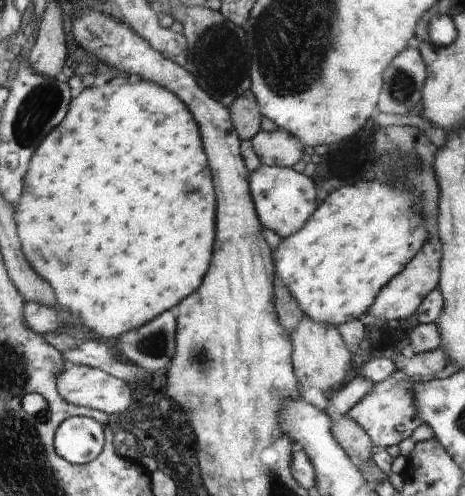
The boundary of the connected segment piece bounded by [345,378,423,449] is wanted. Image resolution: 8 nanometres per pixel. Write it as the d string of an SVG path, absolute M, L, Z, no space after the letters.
M388 378L376 385L374 391L368 392L368 396L364 396L345 416L348 416L352 422L356 422L368 434L373 445L386 449L388 446L398 445L402 440L409 438L412 432L423 424L412 398L414 396L410 394L408 379L396 382Z

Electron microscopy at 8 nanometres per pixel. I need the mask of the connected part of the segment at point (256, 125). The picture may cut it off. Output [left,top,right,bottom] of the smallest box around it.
[231,89,262,141]

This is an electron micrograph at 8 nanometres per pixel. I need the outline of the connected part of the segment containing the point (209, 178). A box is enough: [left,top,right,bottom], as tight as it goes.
[16,77,219,340]

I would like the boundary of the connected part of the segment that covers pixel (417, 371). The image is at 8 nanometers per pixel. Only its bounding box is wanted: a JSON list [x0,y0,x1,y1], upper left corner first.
[394,347,448,379]

